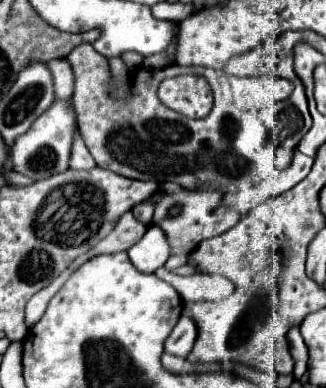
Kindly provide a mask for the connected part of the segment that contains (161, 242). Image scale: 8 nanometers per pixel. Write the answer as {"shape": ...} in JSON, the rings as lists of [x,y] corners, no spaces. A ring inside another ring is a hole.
{"shape":[[[151,225],[145,237],[139,243],[135,243],[127,253],[129,253],[131,263],[141,273],[153,273],[169,259],[171,249],[169,249],[165,233],[157,225]]]}

